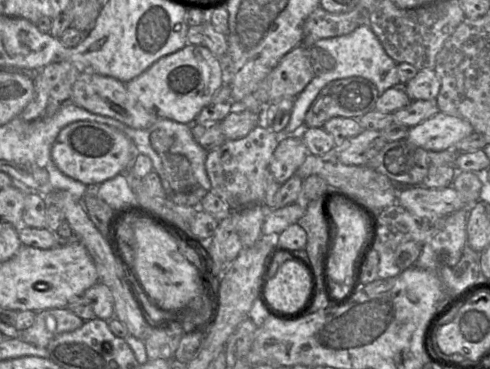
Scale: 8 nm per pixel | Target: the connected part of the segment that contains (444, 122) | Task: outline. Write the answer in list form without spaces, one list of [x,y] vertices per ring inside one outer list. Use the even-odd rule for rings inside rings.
[[[438,111],[431,118],[409,128],[407,140],[428,151],[444,151],[453,149],[455,144],[471,135],[474,129],[469,121]]]

